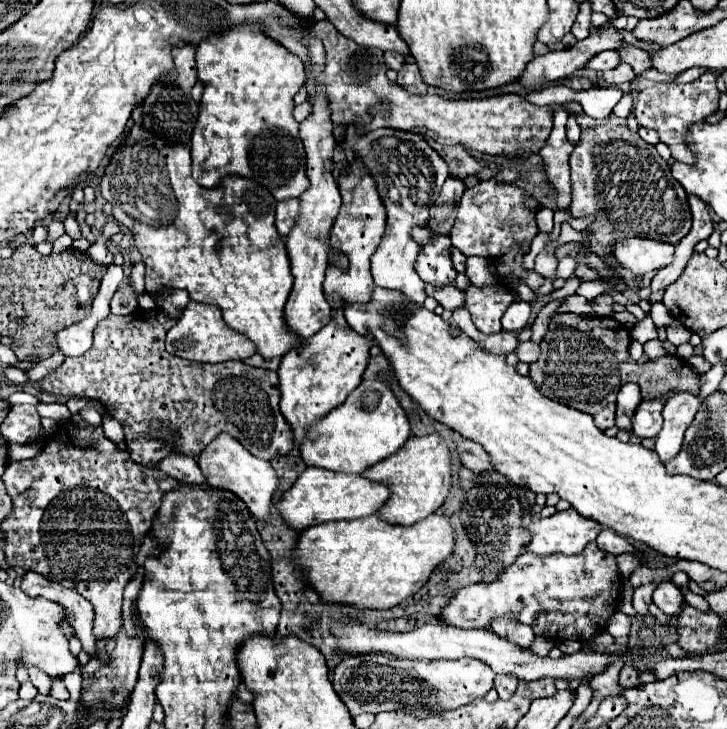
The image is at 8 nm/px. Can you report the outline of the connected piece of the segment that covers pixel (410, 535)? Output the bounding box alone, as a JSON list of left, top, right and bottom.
[292,512,454,610]

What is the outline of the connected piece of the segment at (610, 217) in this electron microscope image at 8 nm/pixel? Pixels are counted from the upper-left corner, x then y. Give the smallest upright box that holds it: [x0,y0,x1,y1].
[566,102,692,258]

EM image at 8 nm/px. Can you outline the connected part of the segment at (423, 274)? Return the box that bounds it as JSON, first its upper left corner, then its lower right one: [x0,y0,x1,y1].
[416,234,456,286]

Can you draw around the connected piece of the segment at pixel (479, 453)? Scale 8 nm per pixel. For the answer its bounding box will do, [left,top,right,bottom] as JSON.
[456,438,496,472]

